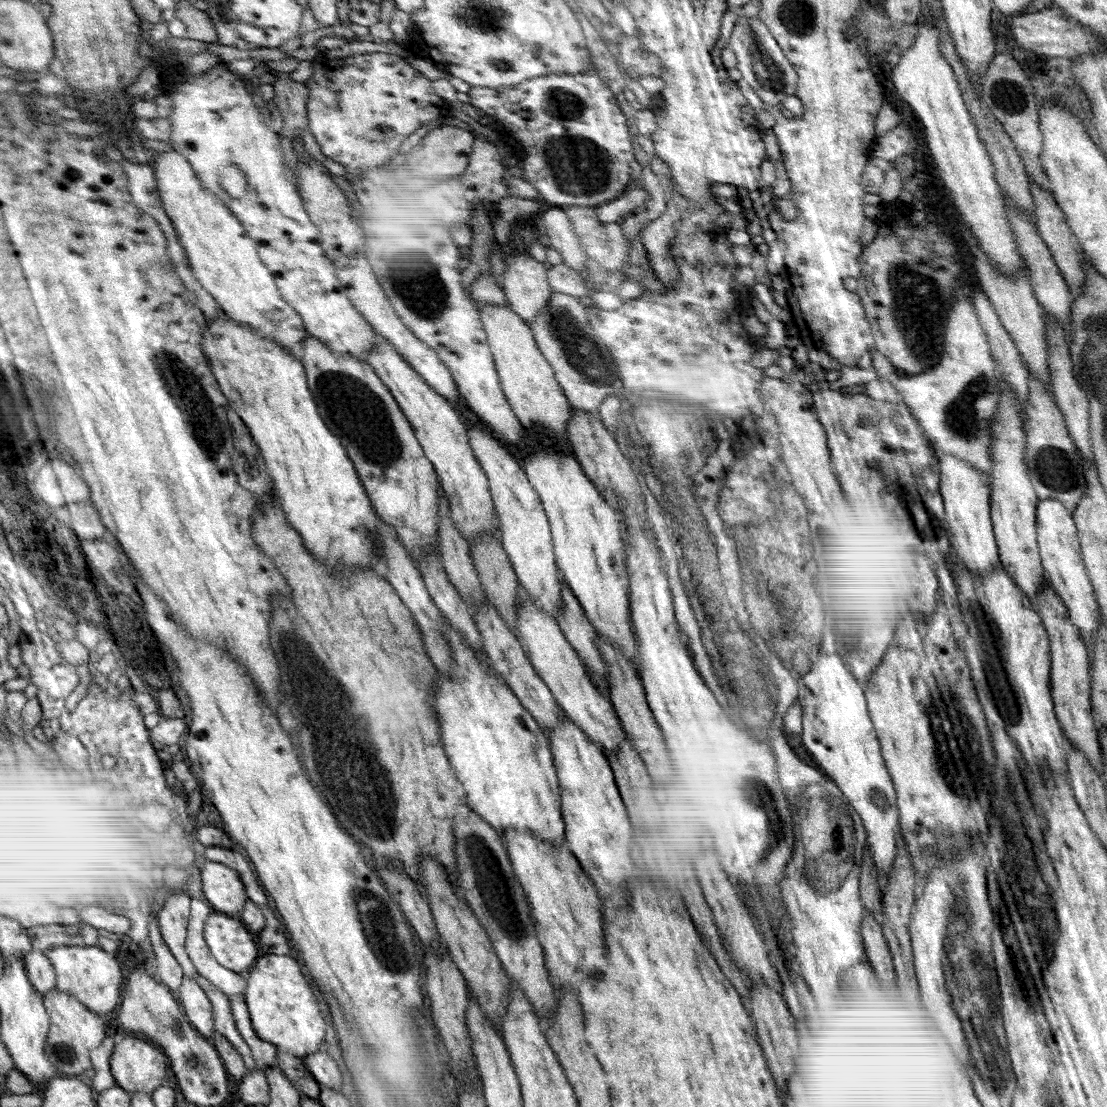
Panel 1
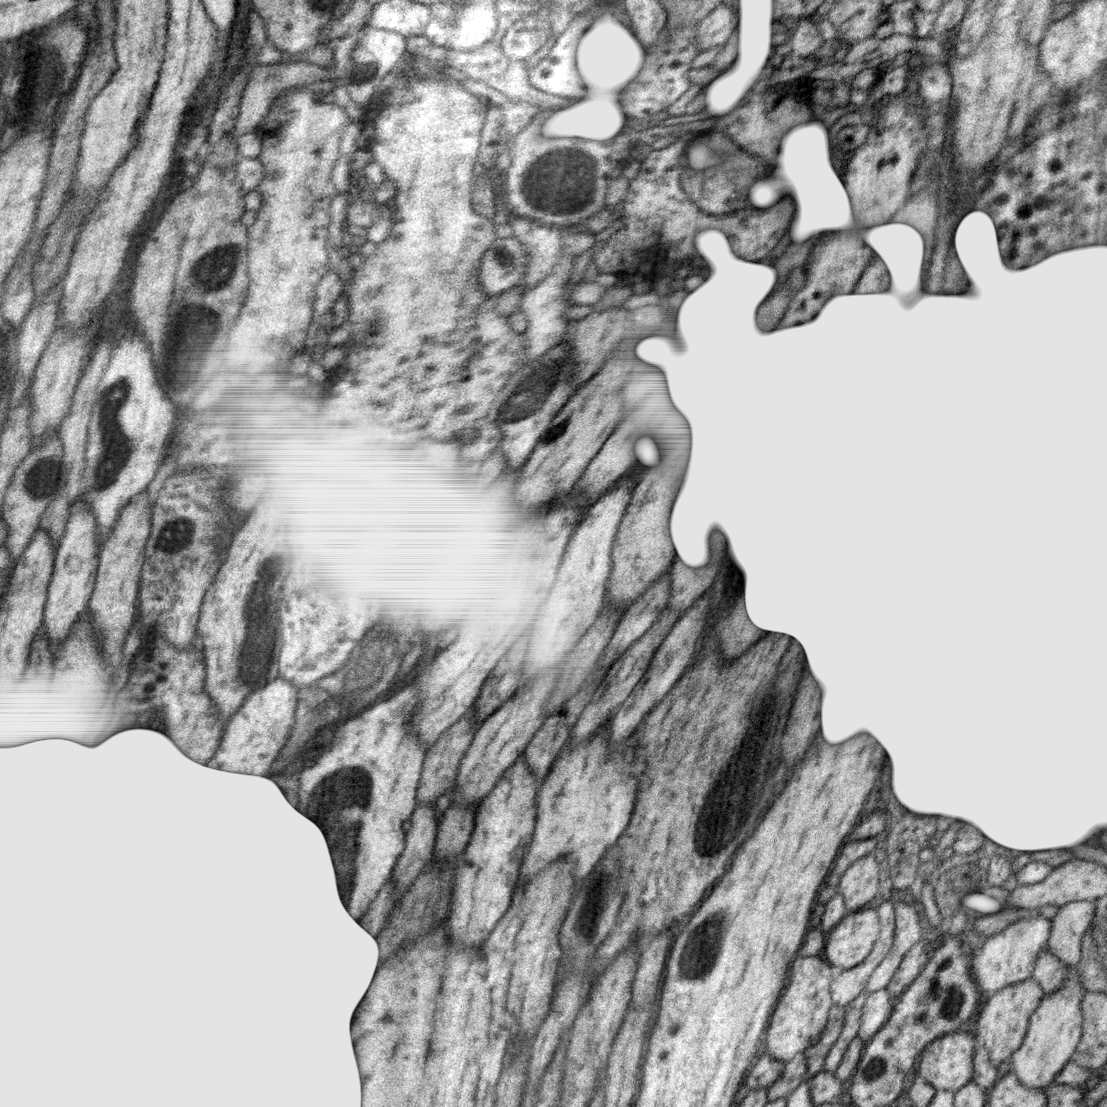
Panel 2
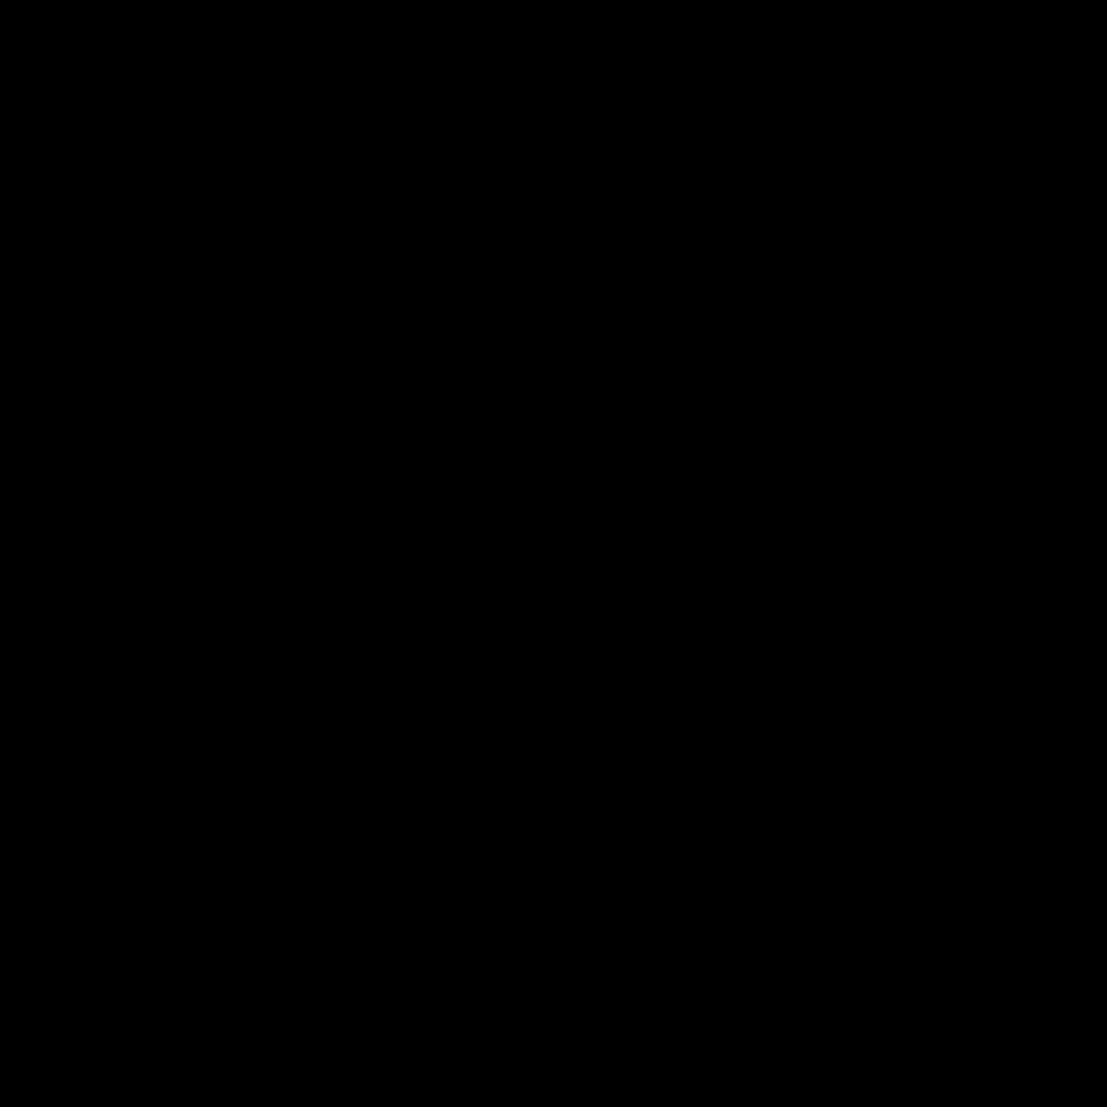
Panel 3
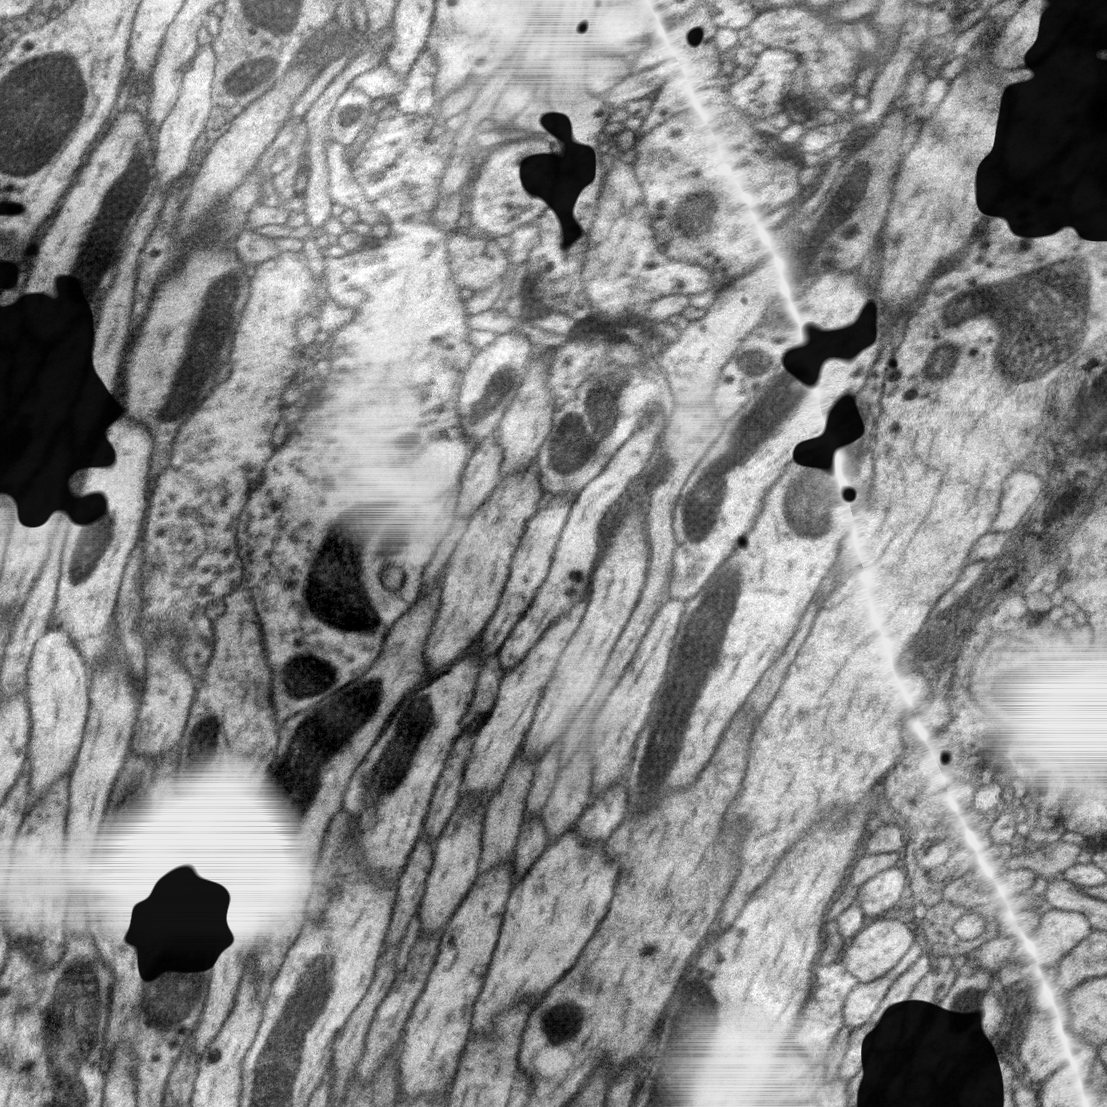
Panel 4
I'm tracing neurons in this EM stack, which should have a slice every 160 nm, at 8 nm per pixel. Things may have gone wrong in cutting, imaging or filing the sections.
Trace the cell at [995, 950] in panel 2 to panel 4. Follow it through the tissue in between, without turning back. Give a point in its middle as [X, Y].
[1060, 932]

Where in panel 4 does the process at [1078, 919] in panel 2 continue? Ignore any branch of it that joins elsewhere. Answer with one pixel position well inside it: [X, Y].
[1097, 956]

